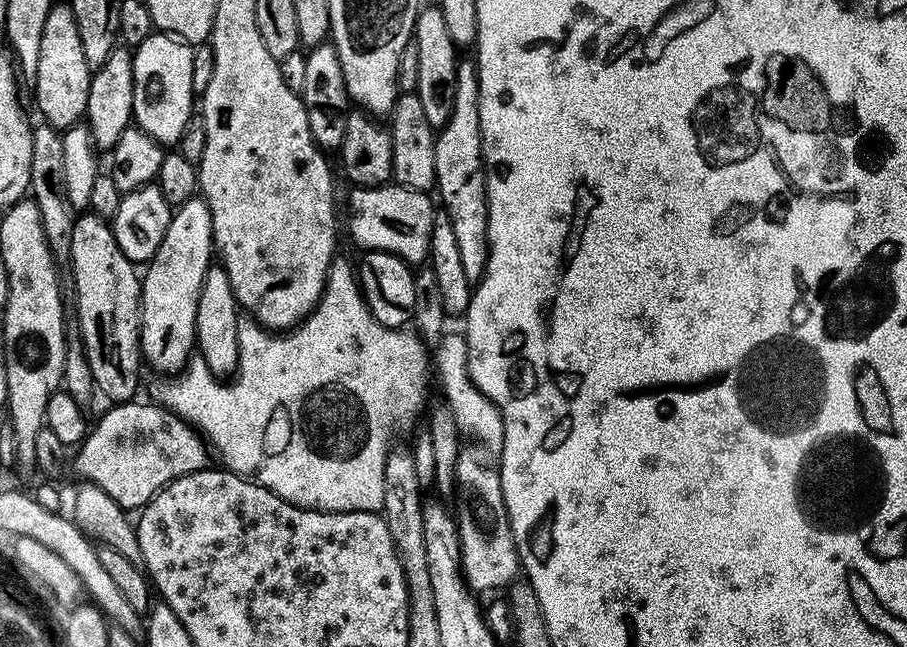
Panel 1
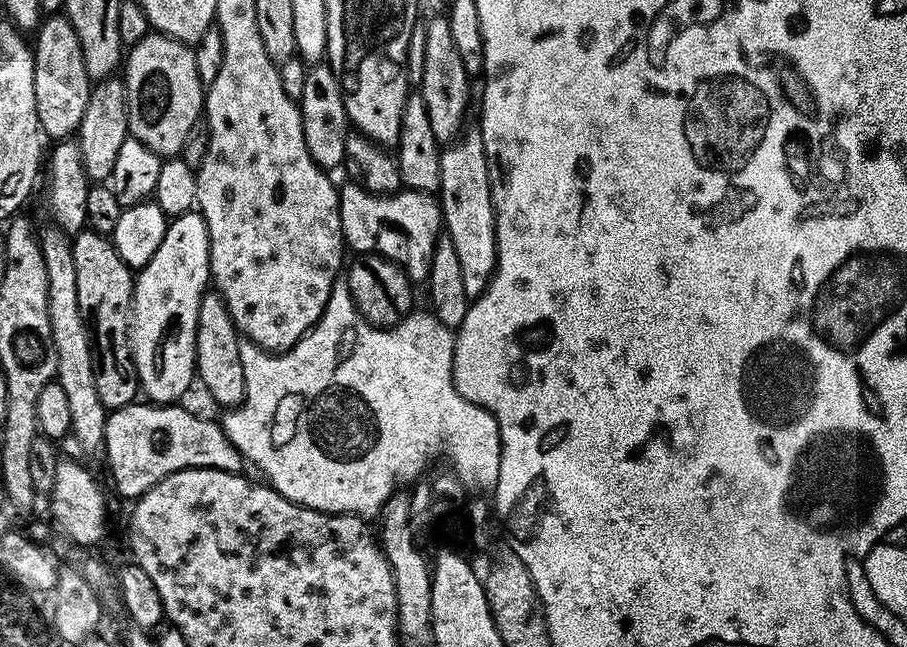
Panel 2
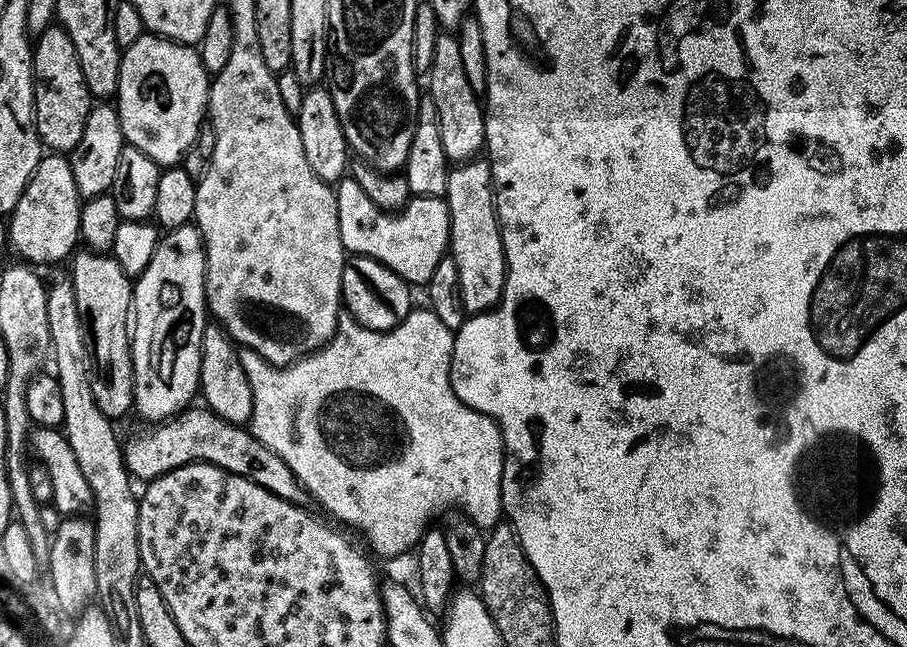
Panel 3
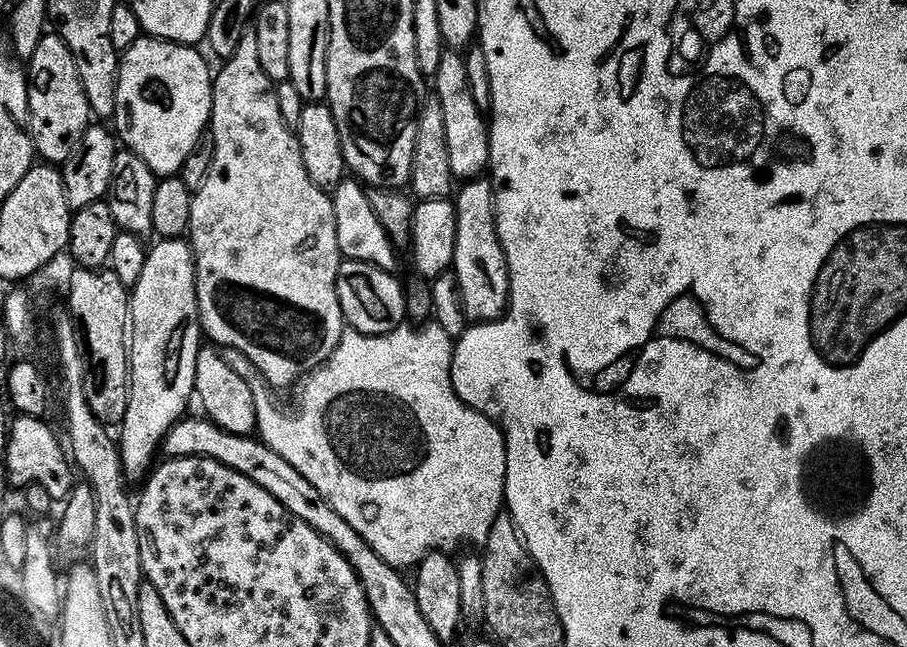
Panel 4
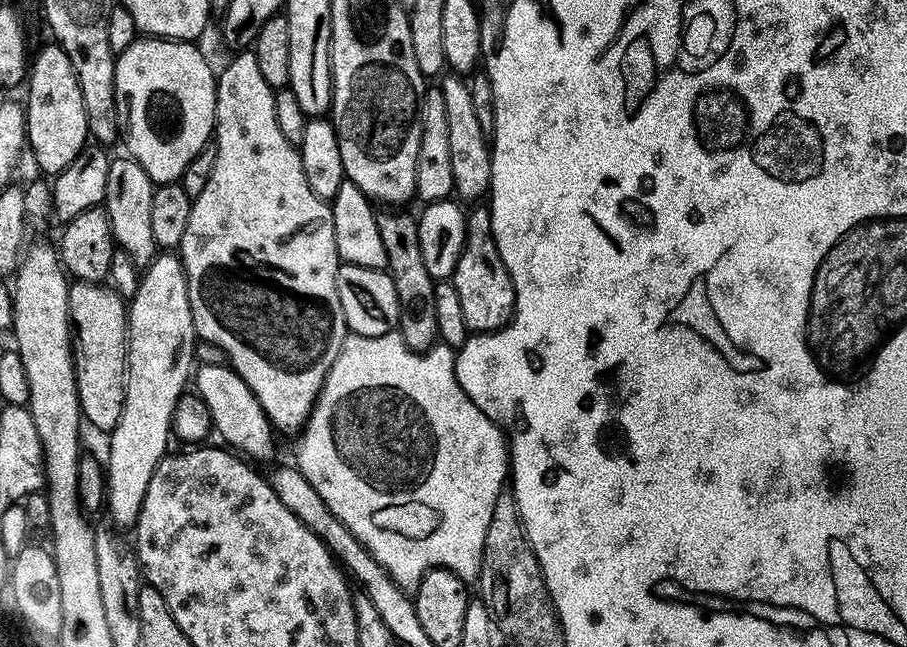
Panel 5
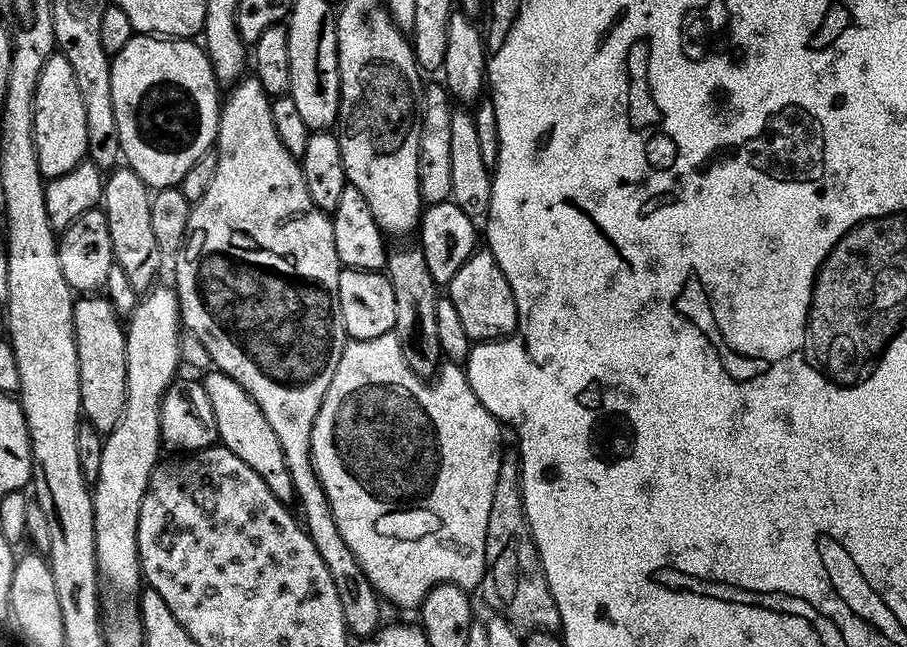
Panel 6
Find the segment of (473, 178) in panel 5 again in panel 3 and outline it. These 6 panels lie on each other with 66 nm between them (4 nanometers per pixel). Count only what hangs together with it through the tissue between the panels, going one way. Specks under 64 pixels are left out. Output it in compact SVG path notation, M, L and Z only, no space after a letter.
M441 31L440 37L434 42L434 62L426 74L428 88L426 84L427 99L432 101L436 111L436 121L438 122L438 138L442 138L442 150L446 150L446 158L453 165L462 164L466 160L479 157L485 151L484 142L484 117L486 115L485 105L481 97L472 89L470 81L466 79L466 69L462 67L462 57L460 56L458 42L451 31Z

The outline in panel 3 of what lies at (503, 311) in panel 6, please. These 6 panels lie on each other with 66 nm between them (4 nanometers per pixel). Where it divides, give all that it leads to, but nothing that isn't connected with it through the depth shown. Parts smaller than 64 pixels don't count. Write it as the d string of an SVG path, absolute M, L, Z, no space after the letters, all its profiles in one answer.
M473 158L457 164L448 173L443 197L448 203L450 257L457 264L458 286L464 311L468 314L491 312L504 296L504 279L508 267L496 216L496 197L492 187L492 168L487 159Z

